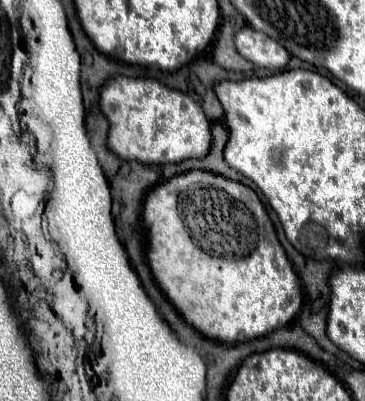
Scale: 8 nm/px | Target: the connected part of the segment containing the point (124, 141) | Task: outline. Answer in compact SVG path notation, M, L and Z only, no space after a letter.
M113 77L109 79L99 93L99 109L109 121L107 145L109 149L125 161L139 161L143 165L165 165L179 163L185 159L201 159L207 155L211 147L211 123L201 111L201 107L187 95L169 89L157 79L141 79L141 77Z

